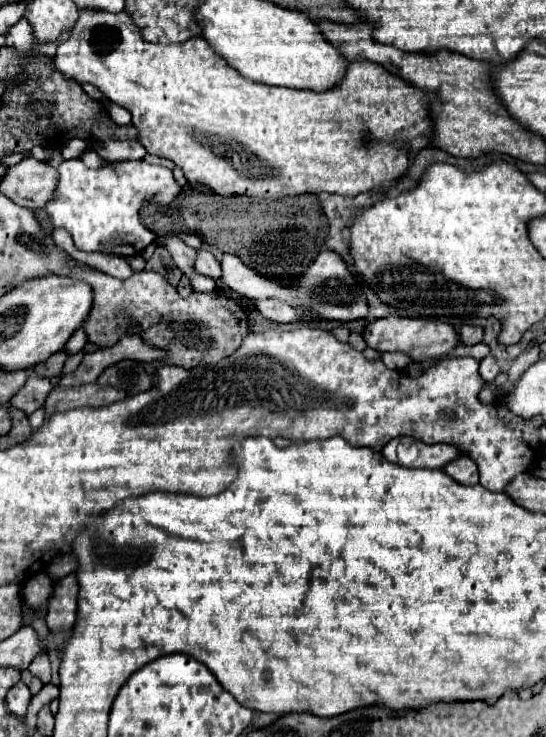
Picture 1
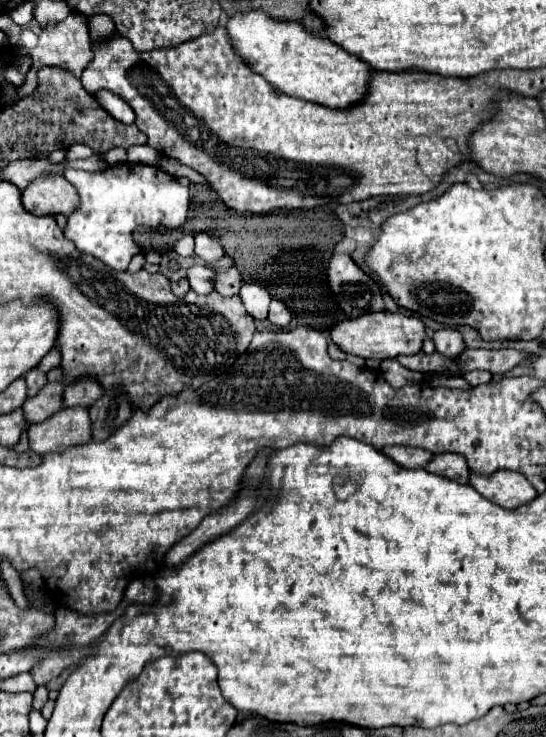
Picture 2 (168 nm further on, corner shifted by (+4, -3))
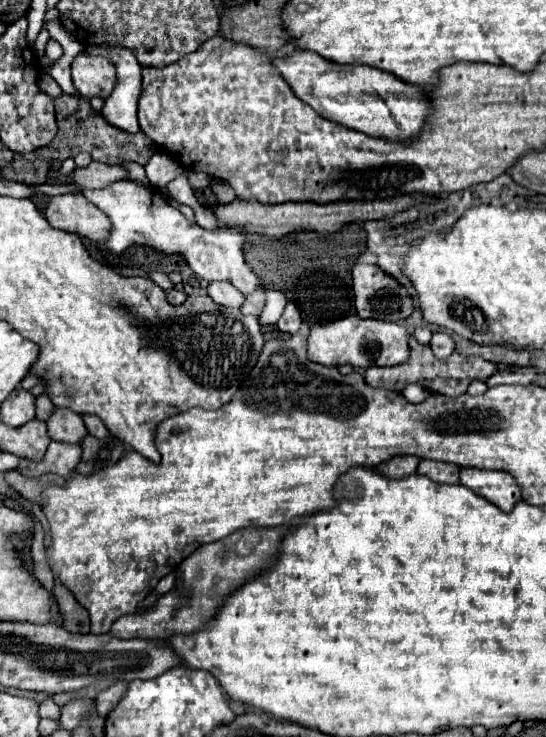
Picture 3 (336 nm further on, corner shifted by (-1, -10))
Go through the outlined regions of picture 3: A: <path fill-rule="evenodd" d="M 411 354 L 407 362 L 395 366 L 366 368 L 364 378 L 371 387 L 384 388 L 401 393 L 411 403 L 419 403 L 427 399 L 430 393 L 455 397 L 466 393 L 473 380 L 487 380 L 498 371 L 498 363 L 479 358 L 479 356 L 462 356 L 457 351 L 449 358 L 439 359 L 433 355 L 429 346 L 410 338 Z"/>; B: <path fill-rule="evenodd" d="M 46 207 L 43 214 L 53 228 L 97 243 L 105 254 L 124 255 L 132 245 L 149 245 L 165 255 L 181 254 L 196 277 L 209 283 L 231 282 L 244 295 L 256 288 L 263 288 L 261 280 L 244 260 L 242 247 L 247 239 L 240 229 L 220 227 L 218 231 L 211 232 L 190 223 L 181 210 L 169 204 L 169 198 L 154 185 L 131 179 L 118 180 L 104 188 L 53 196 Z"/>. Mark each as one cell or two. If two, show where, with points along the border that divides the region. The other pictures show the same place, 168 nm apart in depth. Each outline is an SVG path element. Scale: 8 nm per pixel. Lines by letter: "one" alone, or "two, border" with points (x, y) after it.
A: two, border (400, 392), (410, 382), (422, 385), (430, 392)
B: two, border (82, 192), (103, 212), (109, 221), (110, 229), (97, 244)

